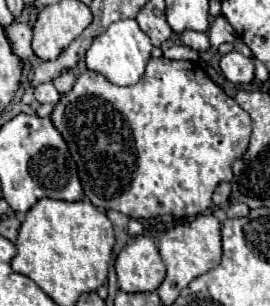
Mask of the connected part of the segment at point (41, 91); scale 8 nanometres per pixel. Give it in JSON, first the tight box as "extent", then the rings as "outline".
{"extent":[34,81,60,103],"outline":[[[48,81],[48,83],[42,83],[42,85],[36,85],[36,89],[34,89],[34,97],[36,97],[36,101],[38,103],[58,103],[58,99],[60,99],[60,93],[56,91],[56,87],[54,87],[54,83],[52,81]]]}

